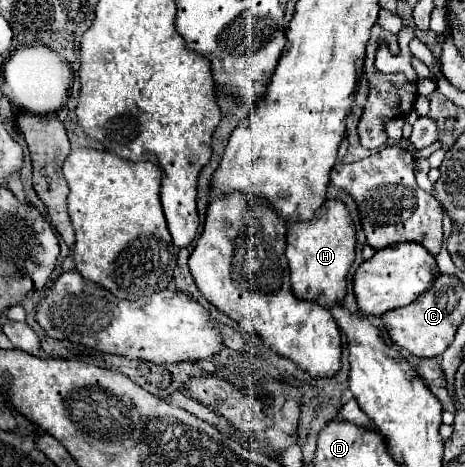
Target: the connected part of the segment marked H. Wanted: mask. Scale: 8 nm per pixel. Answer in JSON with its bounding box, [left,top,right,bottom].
[286,201,356,309]

